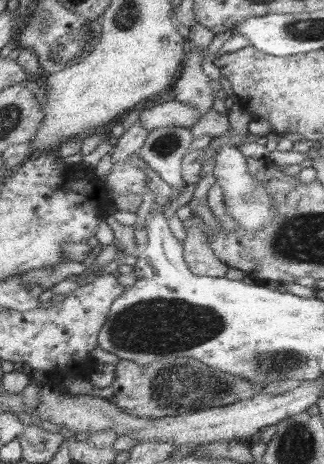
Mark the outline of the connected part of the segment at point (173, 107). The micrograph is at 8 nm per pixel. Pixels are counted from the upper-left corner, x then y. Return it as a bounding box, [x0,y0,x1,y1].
[140,99,200,131]

